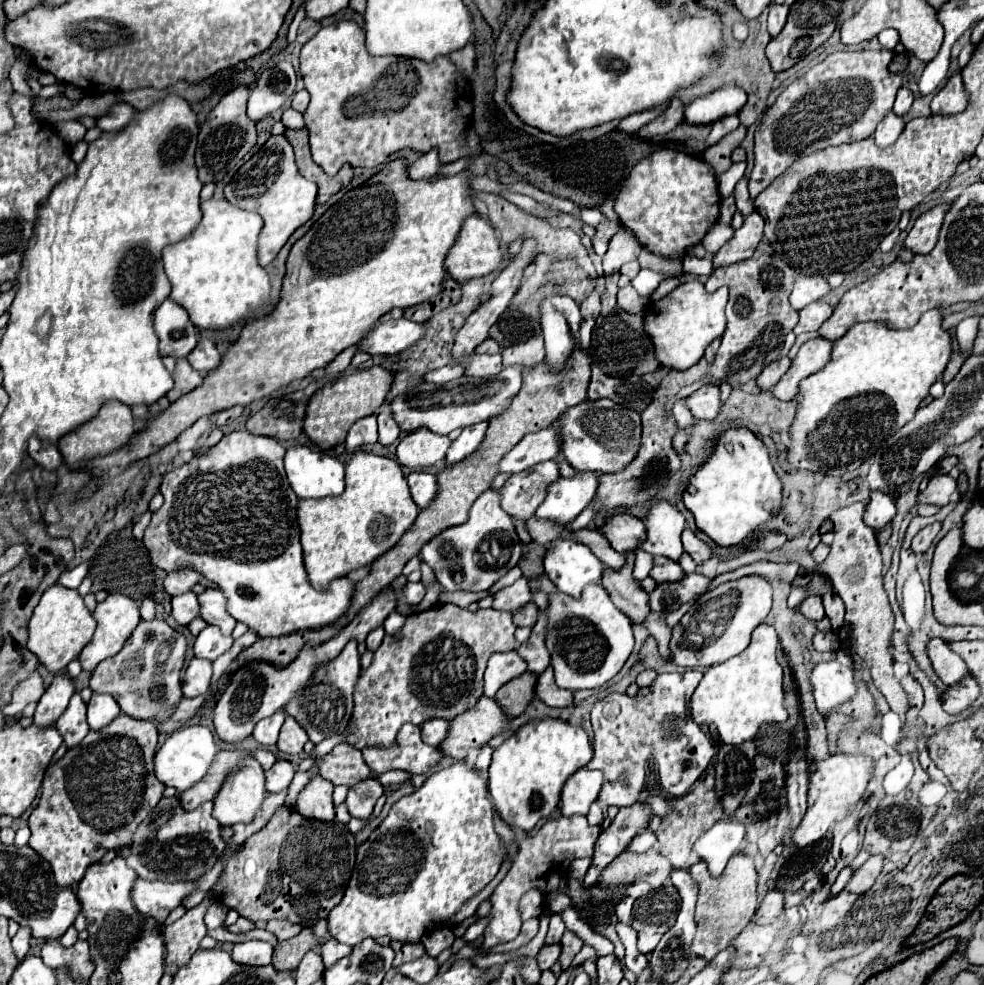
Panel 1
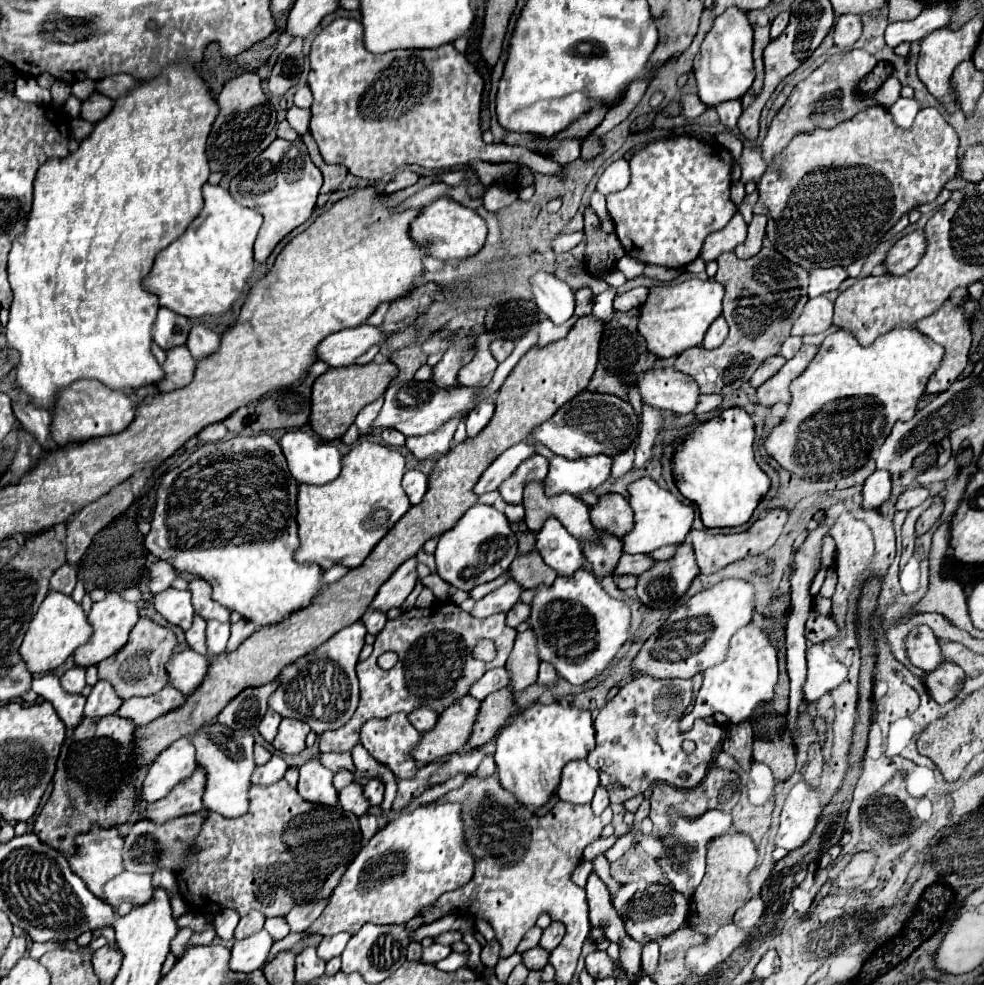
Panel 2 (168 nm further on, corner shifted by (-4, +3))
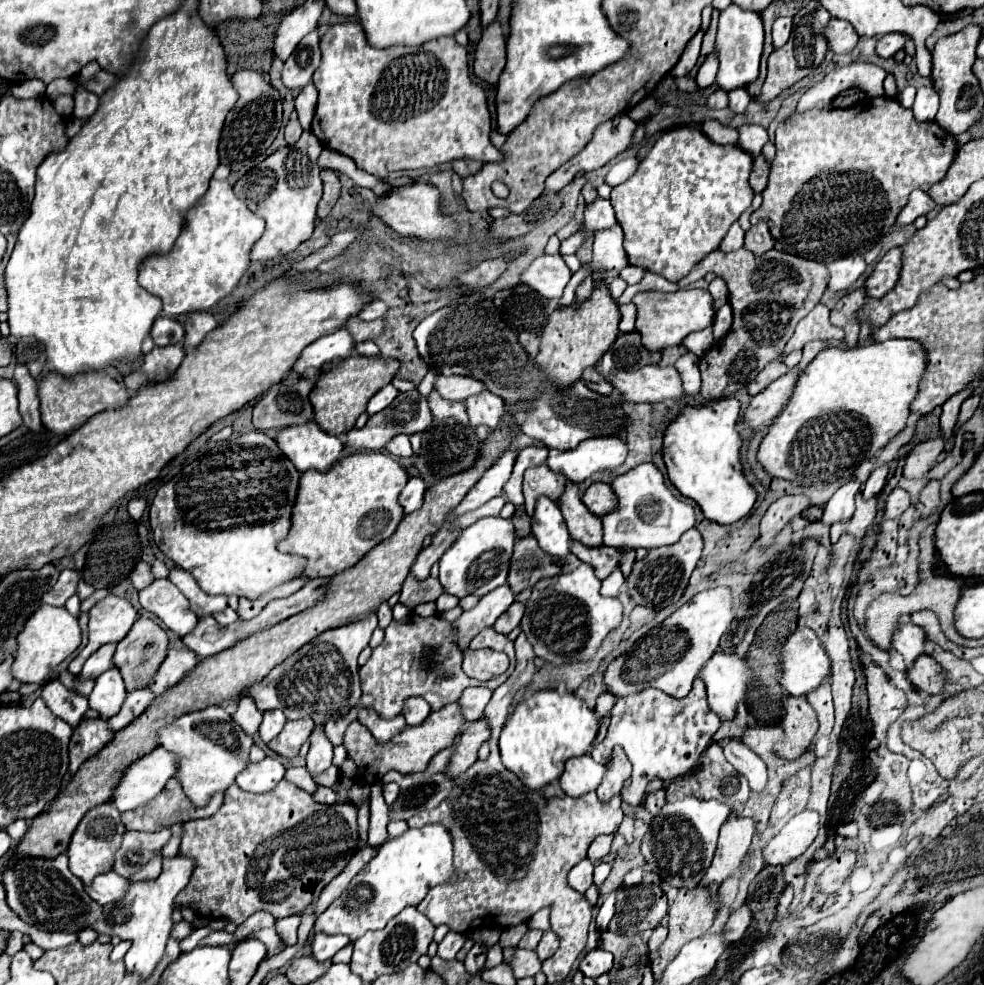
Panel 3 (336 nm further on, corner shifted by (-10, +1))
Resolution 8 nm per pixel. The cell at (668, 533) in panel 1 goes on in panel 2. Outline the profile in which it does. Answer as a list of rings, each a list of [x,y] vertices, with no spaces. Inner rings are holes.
[[[639,478],[627,486],[629,504],[635,514],[633,528],[621,538],[623,552],[627,554],[649,554],[667,544],[681,544],[693,524],[693,508],[679,502],[669,490],[661,488],[651,478]]]

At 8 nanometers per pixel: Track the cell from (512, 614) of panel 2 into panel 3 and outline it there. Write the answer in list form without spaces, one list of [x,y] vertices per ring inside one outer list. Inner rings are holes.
[[[515,602],[505,614],[501,614],[501,618],[495,622],[495,630],[501,632],[501,634],[509,634],[511,630],[515,630],[521,622],[525,614],[525,606],[521,602]]]

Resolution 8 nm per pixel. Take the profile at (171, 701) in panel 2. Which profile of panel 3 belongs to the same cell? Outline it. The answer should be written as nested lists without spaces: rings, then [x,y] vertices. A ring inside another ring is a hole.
[[[147,688],[135,690],[135,692],[127,694],[127,698],[125,698],[121,710],[119,710],[119,714],[115,714],[113,718],[109,718],[109,728],[115,730],[115,732],[123,730],[129,722],[133,722],[135,718],[139,718],[153,704],[153,700],[155,700],[155,694],[151,690],[147,690]]]

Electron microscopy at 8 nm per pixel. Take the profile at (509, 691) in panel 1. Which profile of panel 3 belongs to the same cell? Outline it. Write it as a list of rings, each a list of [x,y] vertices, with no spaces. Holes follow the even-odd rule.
[[[481,718],[477,722],[469,722],[451,756],[449,774],[459,776],[469,766],[473,766],[477,762],[477,752],[485,740],[489,740],[489,724],[485,722],[485,718]]]

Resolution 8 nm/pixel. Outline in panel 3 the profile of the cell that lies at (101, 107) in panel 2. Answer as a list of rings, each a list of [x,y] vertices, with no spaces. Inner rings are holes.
[[[77,90],[75,92],[75,116],[81,118],[81,120],[87,120],[91,118],[97,108],[99,108],[99,96],[95,96],[93,92],[87,92],[87,90]]]

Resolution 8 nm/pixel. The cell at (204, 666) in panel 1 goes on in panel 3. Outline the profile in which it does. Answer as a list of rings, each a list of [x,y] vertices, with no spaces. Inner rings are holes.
[[[171,648],[167,652],[167,658],[161,664],[159,672],[155,674],[153,682],[149,684],[149,688],[155,694],[163,694],[165,690],[171,690],[173,686],[177,686],[177,682],[181,682],[181,678],[185,678],[185,674],[189,674],[197,666],[197,662],[199,662],[199,658],[191,650]]]

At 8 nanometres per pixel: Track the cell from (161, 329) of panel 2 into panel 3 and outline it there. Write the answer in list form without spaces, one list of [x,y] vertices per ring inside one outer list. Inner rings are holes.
[[[161,316],[155,320],[155,324],[151,328],[151,336],[157,346],[169,346],[173,342],[181,342],[185,338],[185,330],[175,318]]]

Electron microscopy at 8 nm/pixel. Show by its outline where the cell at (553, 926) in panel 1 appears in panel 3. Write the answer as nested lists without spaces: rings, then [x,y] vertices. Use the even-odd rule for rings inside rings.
[[[545,932],[543,938],[541,938],[541,942],[539,942],[539,946],[537,946],[537,950],[535,950],[537,956],[539,956],[541,960],[547,960],[549,956],[555,954],[559,942],[561,942],[561,940],[557,938],[557,934],[553,934],[553,932]]]

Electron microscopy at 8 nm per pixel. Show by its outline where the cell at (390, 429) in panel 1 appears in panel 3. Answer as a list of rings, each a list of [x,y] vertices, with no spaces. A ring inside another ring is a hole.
[[[403,434],[391,438],[385,448],[387,448],[393,456],[411,456],[411,454],[413,454],[411,444],[409,444],[409,436],[403,436]]]

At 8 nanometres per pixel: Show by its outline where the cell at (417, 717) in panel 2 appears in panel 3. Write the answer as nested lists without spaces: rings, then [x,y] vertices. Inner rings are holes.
[[[409,698],[405,702],[405,708],[403,708],[403,716],[407,720],[407,726],[419,726],[423,724],[423,720],[429,716],[429,704],[423,700],[423,698]]]

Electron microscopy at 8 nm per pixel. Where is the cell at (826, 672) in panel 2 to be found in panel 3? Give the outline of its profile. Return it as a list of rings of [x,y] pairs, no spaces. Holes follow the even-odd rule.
[[[797,628],[781,650],[781,686],[791,696],[807,696],[831,674],[833,660],[811,628]]]

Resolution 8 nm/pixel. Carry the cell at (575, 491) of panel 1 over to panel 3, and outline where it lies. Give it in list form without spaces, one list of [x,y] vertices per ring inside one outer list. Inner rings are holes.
[[[591,438],[581,442],[575,450],[549,450],[547,464],[553,472],[565,474],[567,480],[579,484],[595,472],[615,470],[625,462],[627,446],[619,438]]]

